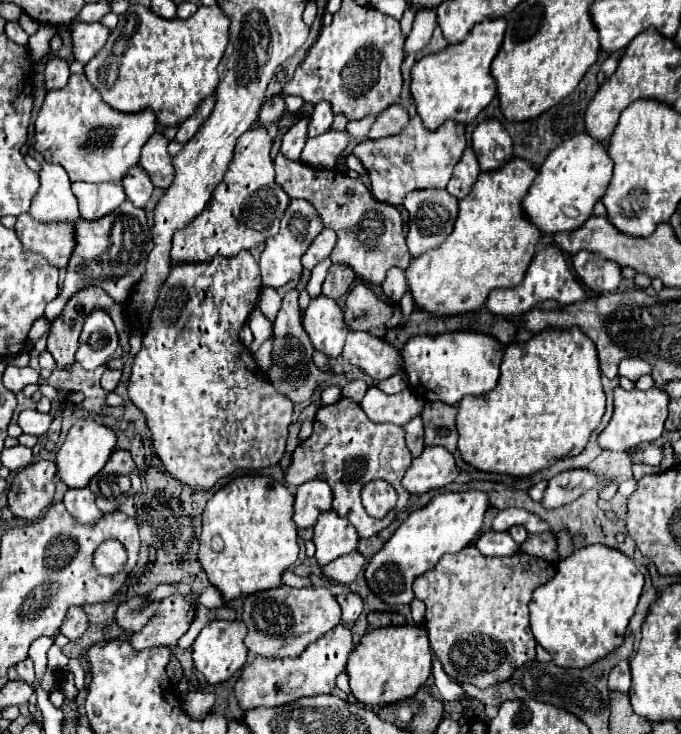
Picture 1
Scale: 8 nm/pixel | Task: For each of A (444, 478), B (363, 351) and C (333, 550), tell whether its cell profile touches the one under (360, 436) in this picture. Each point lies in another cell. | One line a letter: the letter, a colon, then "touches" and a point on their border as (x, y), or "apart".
A: touches (403, 477)
B: apart
C: touches (347, 521)

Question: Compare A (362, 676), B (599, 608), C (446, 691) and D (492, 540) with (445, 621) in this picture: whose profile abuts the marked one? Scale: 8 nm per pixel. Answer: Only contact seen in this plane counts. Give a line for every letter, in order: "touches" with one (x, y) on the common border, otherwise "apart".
A: touches (429, 639)
B: touches (531, 600)
C: touches (445, 672)
D: touches (493, 556)

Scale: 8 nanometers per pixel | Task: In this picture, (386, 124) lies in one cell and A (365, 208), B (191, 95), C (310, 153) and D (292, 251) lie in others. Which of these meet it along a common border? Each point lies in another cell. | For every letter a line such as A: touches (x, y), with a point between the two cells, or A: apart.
A: apart
B: apart
C: apart
D: apart

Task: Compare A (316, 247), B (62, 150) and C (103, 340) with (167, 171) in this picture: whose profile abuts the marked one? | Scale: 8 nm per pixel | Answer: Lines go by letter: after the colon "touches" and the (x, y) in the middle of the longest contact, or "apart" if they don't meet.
A: apart
B: touches (143, 146)
C: apart

